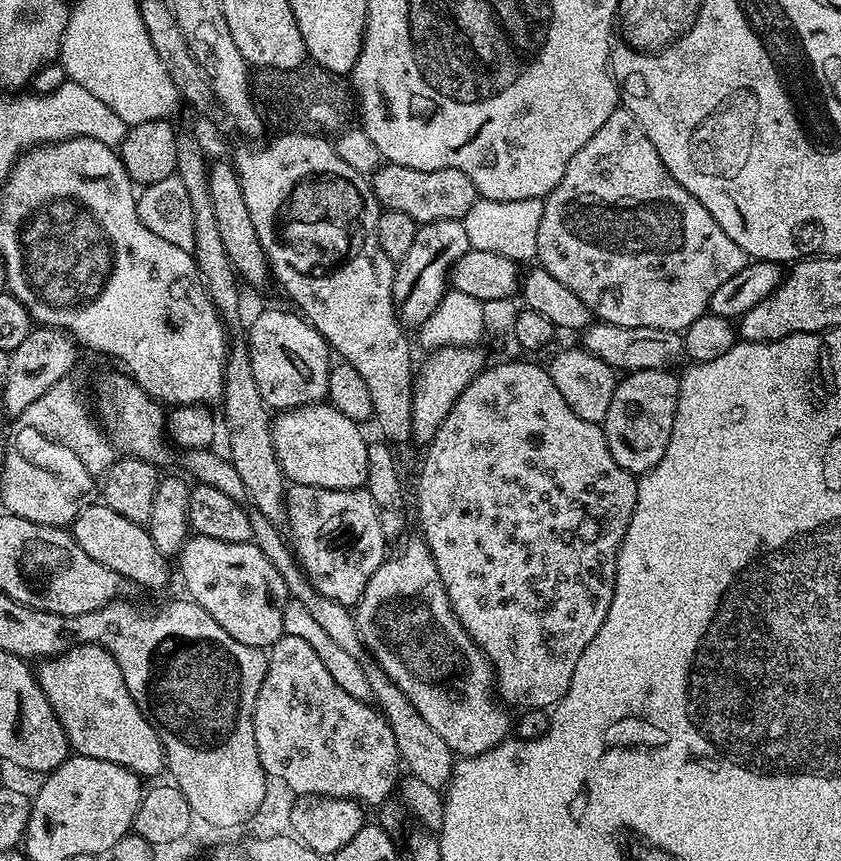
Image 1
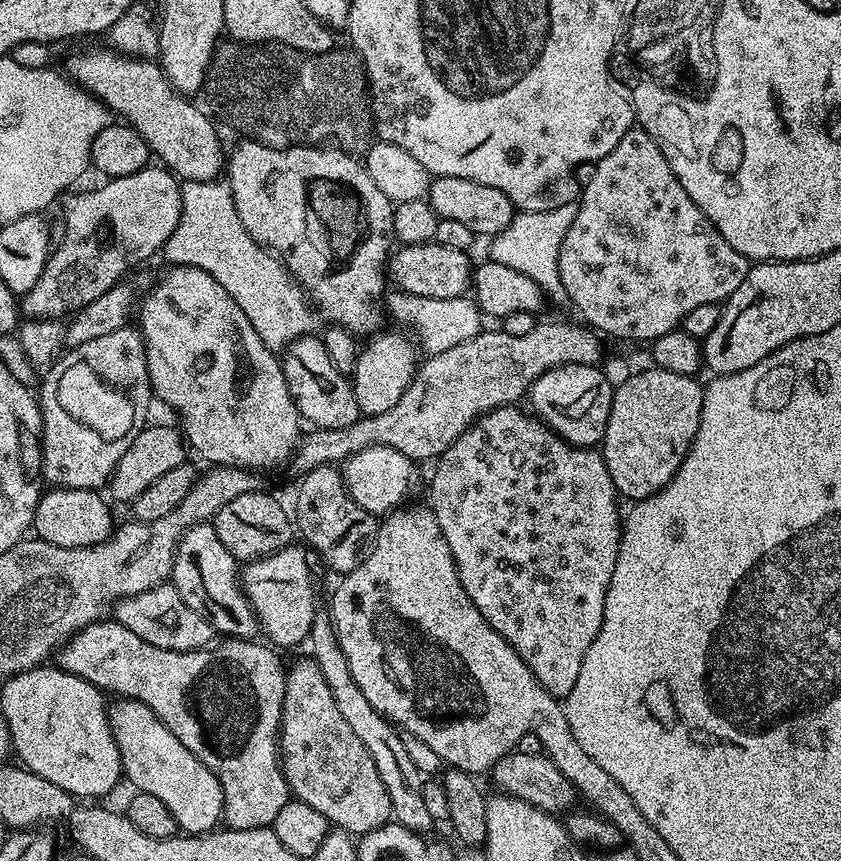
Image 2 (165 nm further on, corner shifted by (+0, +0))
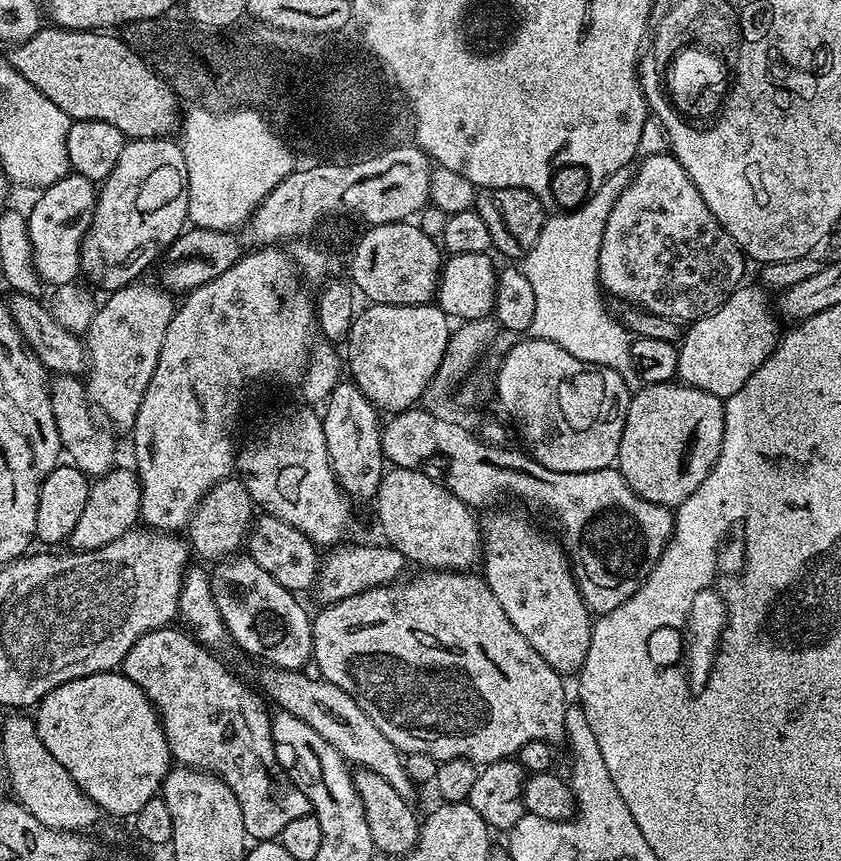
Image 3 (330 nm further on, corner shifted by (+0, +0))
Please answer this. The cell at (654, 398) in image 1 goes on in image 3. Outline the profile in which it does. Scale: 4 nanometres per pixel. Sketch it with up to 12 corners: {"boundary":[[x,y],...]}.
{"boundary":[[683,382],[631,393],[615,467],[672,510],[708,477],[724,400]]}

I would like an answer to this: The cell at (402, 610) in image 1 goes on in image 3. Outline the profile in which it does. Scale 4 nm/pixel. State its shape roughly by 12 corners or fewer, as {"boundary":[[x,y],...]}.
{"boundary":[[483,575],[312,616],[315,671],[401,754],[564,740],[565,677]]}

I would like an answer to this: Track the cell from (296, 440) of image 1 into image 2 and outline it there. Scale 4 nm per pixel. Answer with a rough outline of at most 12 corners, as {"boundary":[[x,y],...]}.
{"boundary":[[385,444],[343,461],[344,487],[380,518],[407,501],[417,461]]}

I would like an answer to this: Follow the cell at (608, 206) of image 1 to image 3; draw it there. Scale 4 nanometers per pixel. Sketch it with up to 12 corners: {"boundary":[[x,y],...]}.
{"boundary":[[667,151],[606,218],[598,283],[677,322],[746,257]]}

